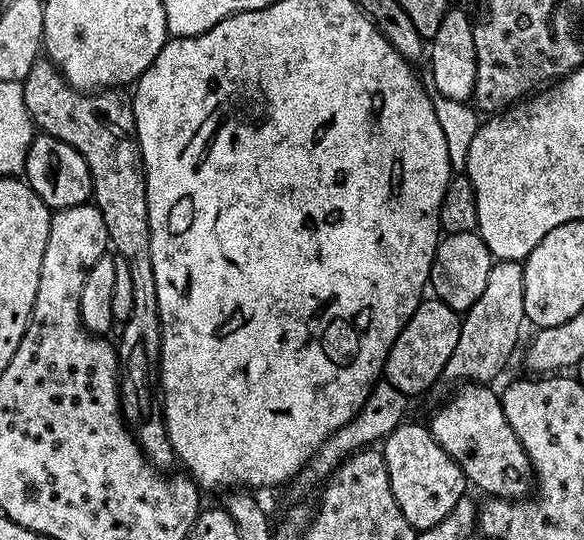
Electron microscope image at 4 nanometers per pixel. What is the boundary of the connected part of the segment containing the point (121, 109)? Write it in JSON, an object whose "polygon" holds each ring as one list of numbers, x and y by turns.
{"polygon":[[40,58,29,70,29,74,21,82,23,86,23,101,25,102,25,110,29,110,31,115,31,123,35,125,40,133,57,138,61,142,65,142,69,146,73,146,73,150,77,150,77,154,81,154,81,158,85,158,85,162,91,171,91,194,93,203,96,208,101,210,101,218,105,218,105,230,110,247,113,249,115,256,125,258,125,262,129,262,129,275,133,278,133,314,129,314,129,318,122,321,121,328,123,333,117,339,117,351,119,354,119,371,121,379,119,381,119,406,123,414,123,419,127,421,135,440,139,444,139,448,143,451,143,455,147,457,147,461,160,470,167,470,170,464,176,463,175,451,169,442,169,434,167,433,167,423,163,420,163,402,161,399,160,389,157,387,159,382,159,355,161,354,161,318,157,310,157,282,153,282,153,262,151,261,151,251,149,250,149,202,147,201,147,175,143,169,143,155,139,149,139,139,135,133,135,115,131,109,130,99,119,90,100,90,90,94,78,92,73,85,68,84,67,79,63,77,62,72,46,58]]}

